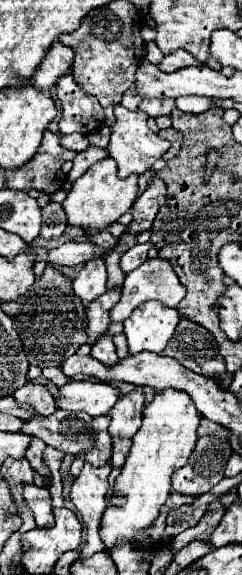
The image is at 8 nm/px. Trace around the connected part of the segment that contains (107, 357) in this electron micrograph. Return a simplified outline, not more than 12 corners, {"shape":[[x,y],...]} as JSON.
{"shape":[[105,333],[91,345],[91,355],[105,365],[119,361],[115,343]]}

